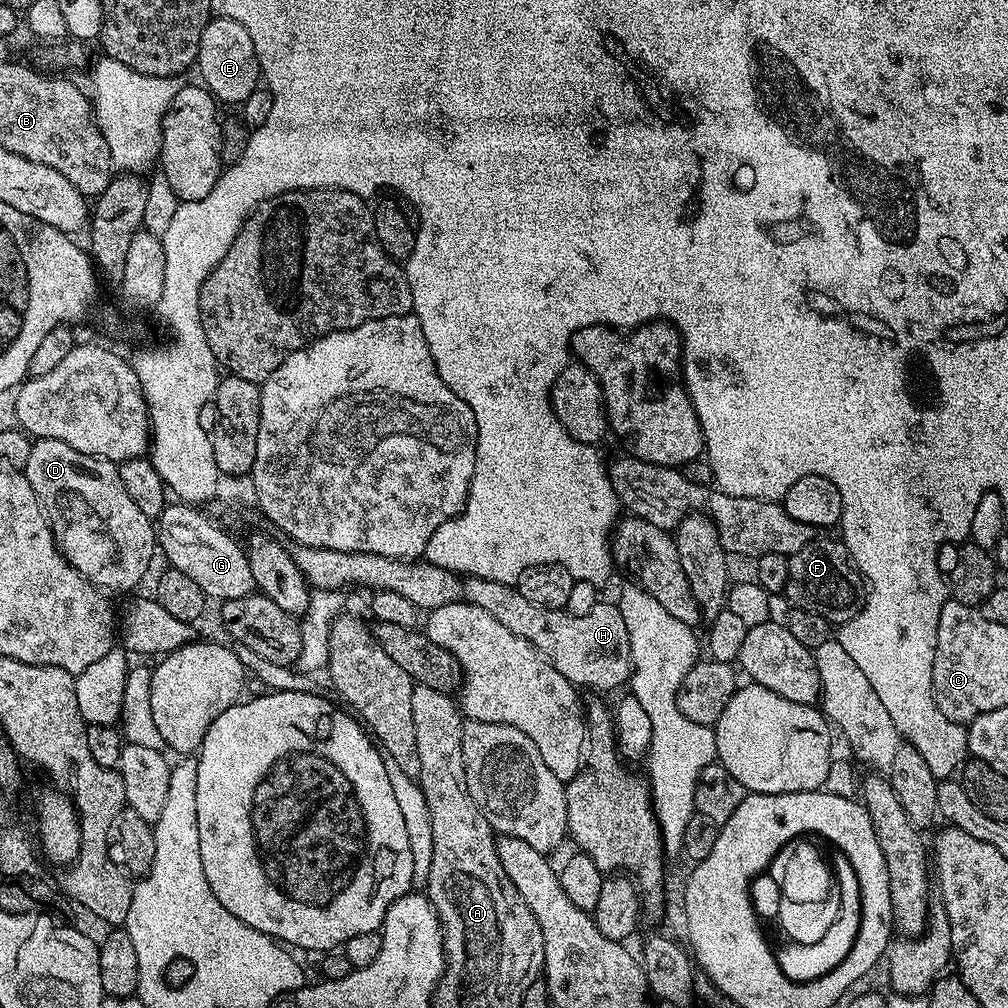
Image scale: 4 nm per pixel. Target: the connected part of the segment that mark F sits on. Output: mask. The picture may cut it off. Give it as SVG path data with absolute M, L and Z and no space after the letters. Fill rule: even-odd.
M817 538L788 557L790 578L786 582L783 595L788 597L792 608L804 608L817 612L828 620L829 625L839 626L854 619L864 608L866 585L864 577L856 570L847 548L839 539Z

